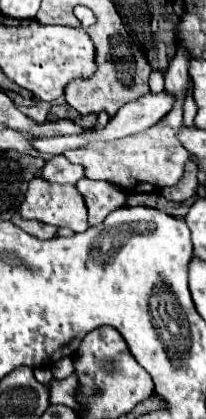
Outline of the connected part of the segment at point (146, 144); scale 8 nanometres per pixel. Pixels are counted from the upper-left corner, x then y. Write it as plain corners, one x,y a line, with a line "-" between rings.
177,49
177,55
173,57
167,73
165,73
165,91
169,91
175,97
175,105
167,117
157,121
147,131
141,131
131,137
115,139
115,141
99,141
91,143
83,149
71,149
63,153
71,163
81,165
87,179
93,181
107,181
113,183
127,193
139,191
139,193
153,193
171,185
177,185
183,177
183,167
189,161
187,149
179,143
177,133
183,127
183,99
189,93
189,75
187,75
187,53
183,49

